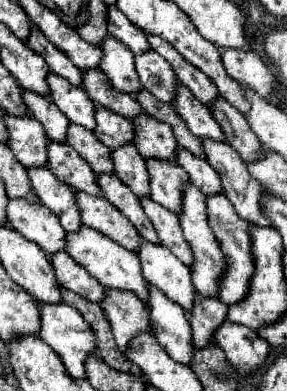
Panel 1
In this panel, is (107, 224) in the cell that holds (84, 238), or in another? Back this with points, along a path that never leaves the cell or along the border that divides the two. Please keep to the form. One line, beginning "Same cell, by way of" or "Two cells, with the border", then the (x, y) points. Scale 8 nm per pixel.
Two cells, with the border (82, 224), (96, 229), (98, 232), (109, 237), (109, 239), (116, 241), (119, 245), (123, 245), (125, 249), (135, 252)

